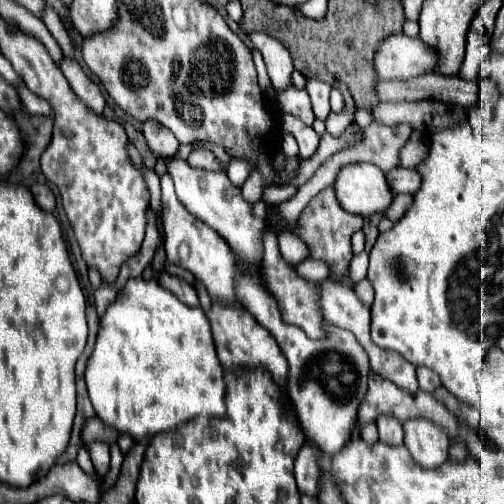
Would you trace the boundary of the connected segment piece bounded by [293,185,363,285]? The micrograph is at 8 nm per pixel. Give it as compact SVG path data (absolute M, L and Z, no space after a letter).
M329 185L319 195L315 195L309 205L301 211L293 233L307 245L309 257L325 261L329 265L329 275L337 279L341 285L349 285L349 263L351 263L351 235L363 227L363 217L343 211L339 201L335 199L335 191Z

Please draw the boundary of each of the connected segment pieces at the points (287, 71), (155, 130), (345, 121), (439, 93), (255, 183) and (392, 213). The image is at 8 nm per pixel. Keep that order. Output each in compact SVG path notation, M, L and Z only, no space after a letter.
M251 33L249 37L267 63L267 71L275 91L285 91L291 85L291 73L295 71L289 51L277 39L265 33Z
M155 119L143 123L143 135L147 139L147 145L159 159L173 157L179 149L179 141L175 139L175 135L171 135L171 131L167 131L167 127L163 127L161 123L155 123Z
M336 83L335 88L339 89L343 94L346 101L345 108L342 113L330 113L325 123L327 131L331 133L331 135L339 136L342 135L346 127L353 122L356 106L348 87L344 83Z
M427 73L407 81L383 81L375 83L375 93L379 101L419 101L419 99L437 99L445 103L457 103L471 107L479 99L479 83L465 81L461 77L441 77Z
M255 169L253 173L251 173L251 177L243 183L243 187L241 187L241 193L243 193L243 199L247 199L249 203L255 203L255 201L259 201L261 199L261 193L263 193L263 189L265 189L265 181L261 179L261 175L259 175L259 171Z
M397 195L397 197L393 199L393 203L391 203L391 207L385 211L385 215L387 215L391 221L399 221L399 219L405 215L407 207L411 207L411 201L413 201L413 195Z

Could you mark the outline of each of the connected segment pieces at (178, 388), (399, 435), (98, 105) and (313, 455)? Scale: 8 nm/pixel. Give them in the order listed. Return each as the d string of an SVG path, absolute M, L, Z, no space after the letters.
M129 279L123 293L125 297L119 297L107 307L97 333L95 351L85 369L89 399L99 419L141 443L143 439L153 439L157 433L187 423L187 419L195 419L207 409L225 409L225 371L219 363L205 311L201 307L187 307L167 289L159 287L155 279Z
M381 415L377 419L377 429L379 429L379 441L389 445L403 445L403 425L395 417Z
M63 55L63 59L61 59L61 71L67 77L67 81L71 83L73 91L87 103L87 107L93 109L95 113L103 113L105 97L101 93L101 87L85 71L85 67L77 59L71 59L71 57Z
M303 445L295 457L295 479L301 495L317 495L317 481L321 475L317 451L309 445Z

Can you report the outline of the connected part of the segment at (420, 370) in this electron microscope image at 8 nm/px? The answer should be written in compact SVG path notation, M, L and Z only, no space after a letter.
M417 367L417 379L419 379L419 389L431 393L433 389L437 389L441 385L441 379L435 371L431 371L429 367Z

